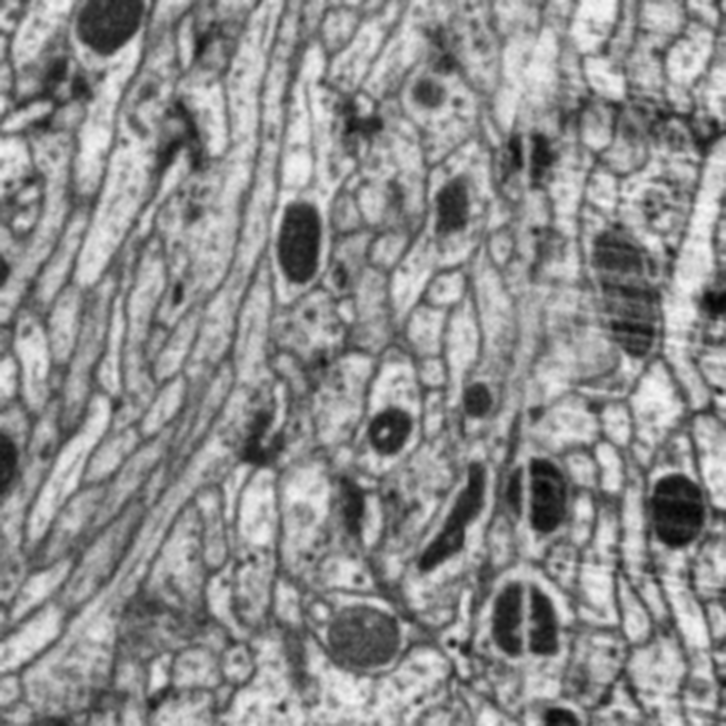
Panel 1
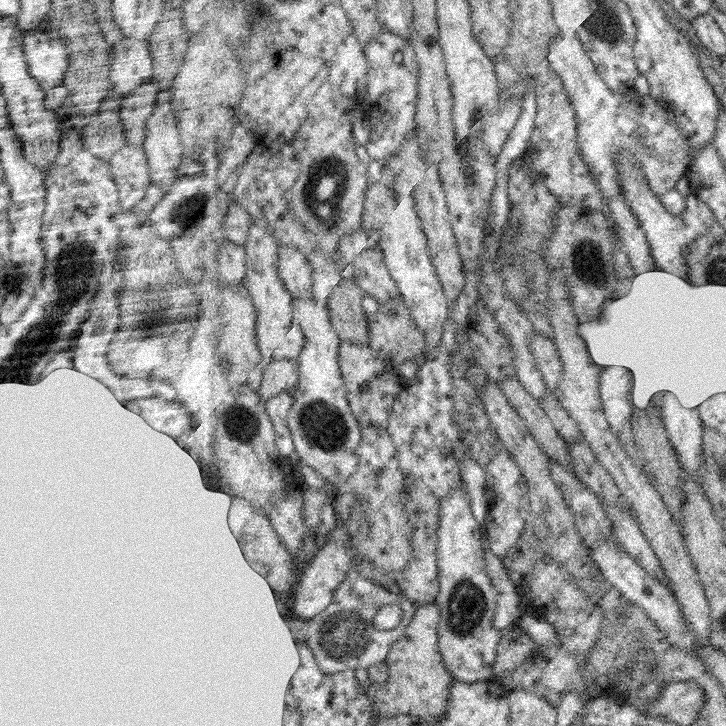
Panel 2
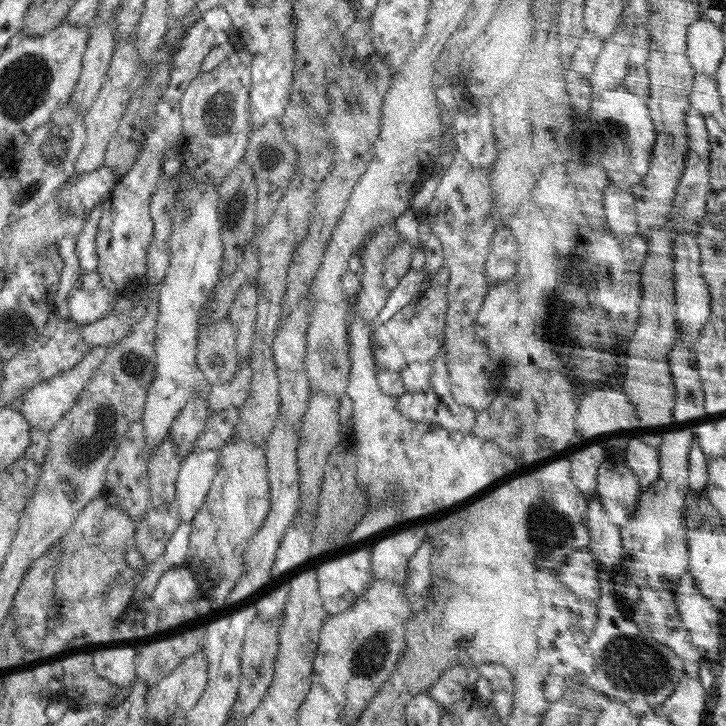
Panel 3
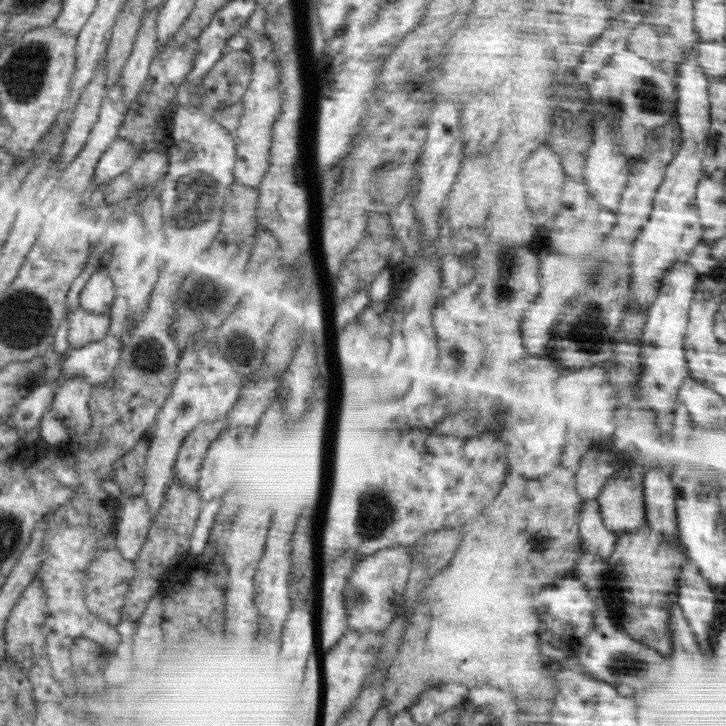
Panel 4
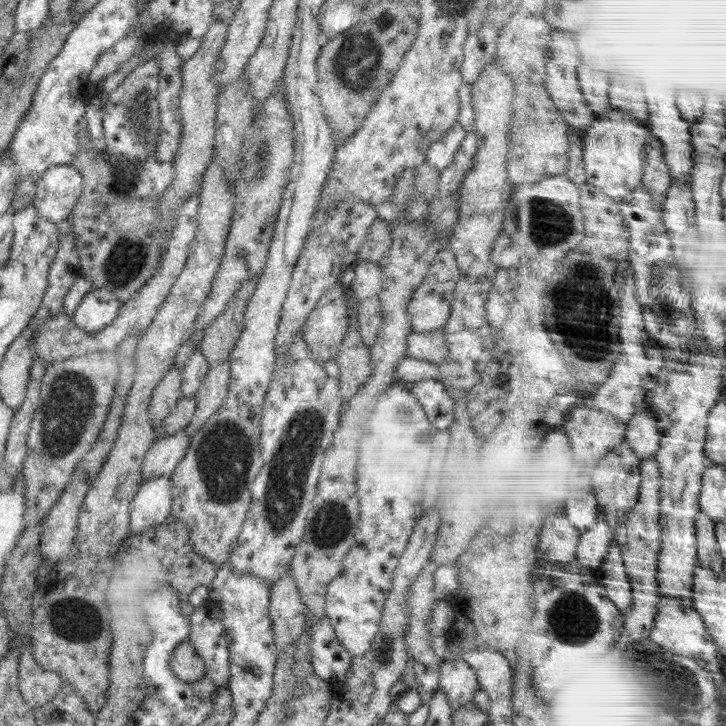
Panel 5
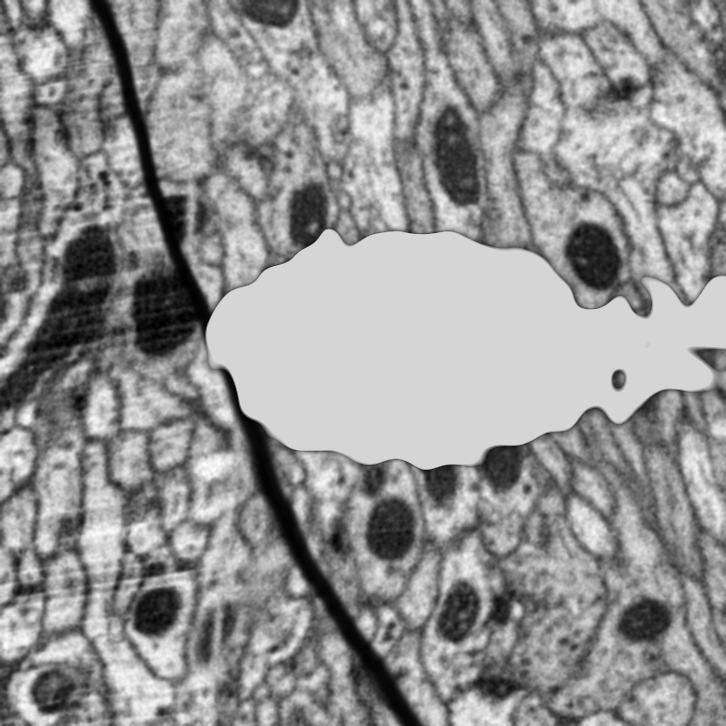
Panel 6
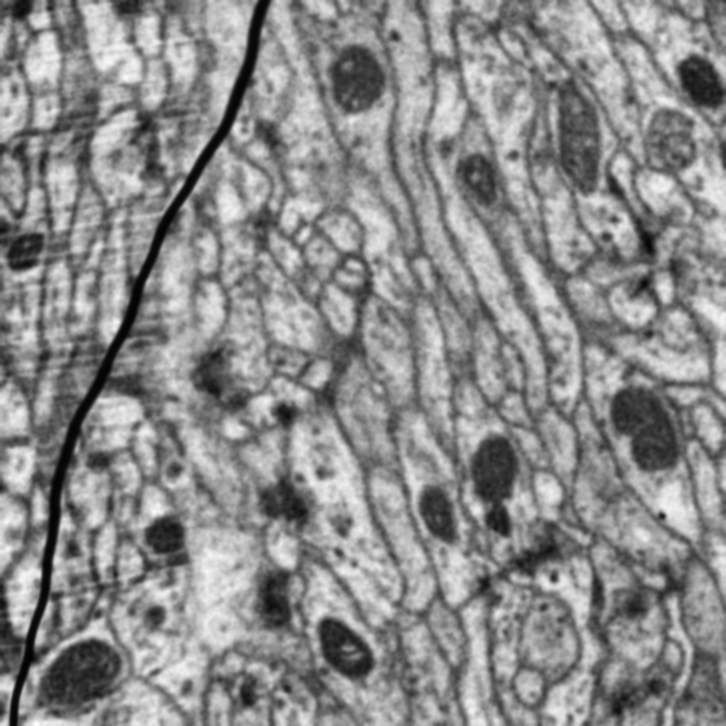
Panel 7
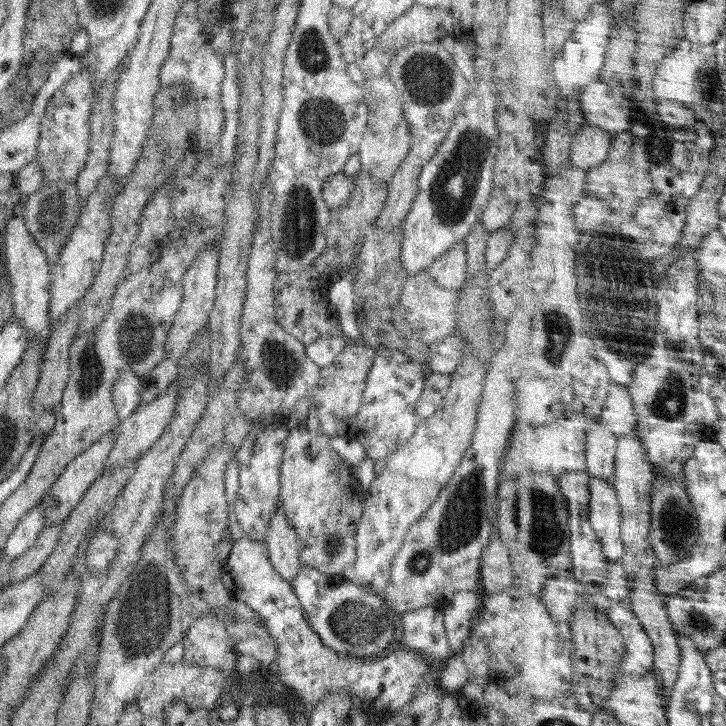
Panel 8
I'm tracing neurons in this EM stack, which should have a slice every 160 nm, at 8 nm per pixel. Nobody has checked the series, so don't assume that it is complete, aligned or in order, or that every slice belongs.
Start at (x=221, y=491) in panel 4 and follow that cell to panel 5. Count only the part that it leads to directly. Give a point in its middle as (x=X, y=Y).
(x=152, y=507)

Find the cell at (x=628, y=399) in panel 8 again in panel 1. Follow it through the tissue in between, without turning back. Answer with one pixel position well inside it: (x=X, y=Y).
(x=619, y=424)

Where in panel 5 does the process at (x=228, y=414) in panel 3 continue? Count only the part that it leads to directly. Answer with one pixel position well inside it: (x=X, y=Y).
(x=167, y=453)

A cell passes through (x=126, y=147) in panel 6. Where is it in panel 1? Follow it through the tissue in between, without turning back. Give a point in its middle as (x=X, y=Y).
(x=605, y=189)

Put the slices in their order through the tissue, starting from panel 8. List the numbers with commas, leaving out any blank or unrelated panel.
8, 1, 2, 6, 5, 7, 3, 4

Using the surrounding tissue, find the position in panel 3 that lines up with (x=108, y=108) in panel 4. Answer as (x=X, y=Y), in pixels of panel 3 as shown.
(x=103, y=127)

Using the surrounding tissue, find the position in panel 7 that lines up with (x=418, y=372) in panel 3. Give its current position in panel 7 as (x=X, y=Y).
(x=296, y=368)

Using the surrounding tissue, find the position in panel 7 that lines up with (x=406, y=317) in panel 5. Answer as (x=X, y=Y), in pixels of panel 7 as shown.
(x=302, y=320)

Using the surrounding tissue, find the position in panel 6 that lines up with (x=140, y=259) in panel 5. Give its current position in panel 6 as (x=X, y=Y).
(x=577, y=260)

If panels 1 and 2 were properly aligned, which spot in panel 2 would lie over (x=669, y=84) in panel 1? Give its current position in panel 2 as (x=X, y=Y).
(x=67, y=86)

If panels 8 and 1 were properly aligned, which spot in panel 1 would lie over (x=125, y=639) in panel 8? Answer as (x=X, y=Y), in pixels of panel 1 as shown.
(x=123, y=651)

